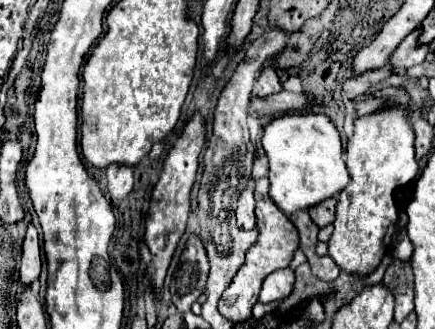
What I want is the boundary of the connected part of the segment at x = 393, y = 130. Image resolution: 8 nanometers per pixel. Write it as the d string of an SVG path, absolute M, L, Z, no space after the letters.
M382 87L376 95L390 97L396 107L358 117L354 121L354 135L346 143L346 167L352 181L338 195L334 233L328 241L328 255L334 263L342 271L358 277L368 277L386 255L398 219L394 191L408 185L418 175L418 163L414 159L414 131L410 127L410 117L402 107L406 105L406 93L396 87Z

